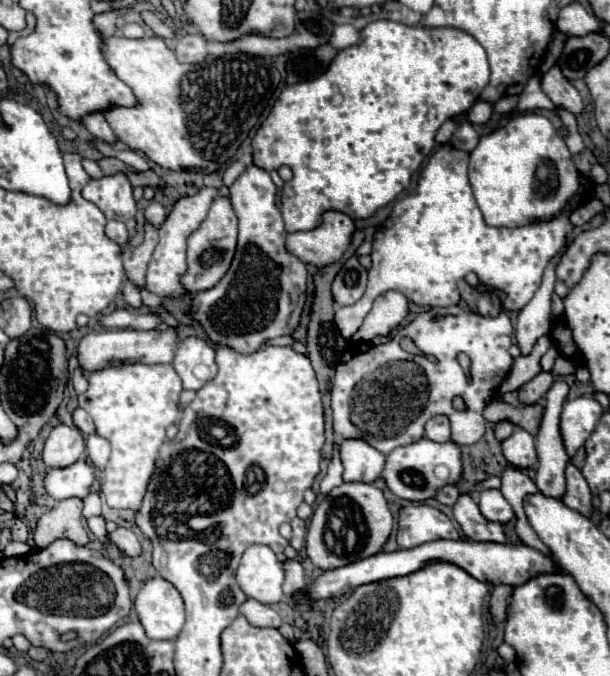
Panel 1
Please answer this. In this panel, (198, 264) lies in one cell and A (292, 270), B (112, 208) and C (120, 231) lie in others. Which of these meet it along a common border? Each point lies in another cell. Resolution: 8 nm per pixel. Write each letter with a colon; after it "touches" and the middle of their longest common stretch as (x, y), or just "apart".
A: touches (233, 251)
B: apart
C: apart

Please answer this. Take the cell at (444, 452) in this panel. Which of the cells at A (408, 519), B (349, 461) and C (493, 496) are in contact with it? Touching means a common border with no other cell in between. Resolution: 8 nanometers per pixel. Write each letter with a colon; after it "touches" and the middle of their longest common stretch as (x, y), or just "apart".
A: touches (417, 502)
B: touches (383, 467)
C: apart

